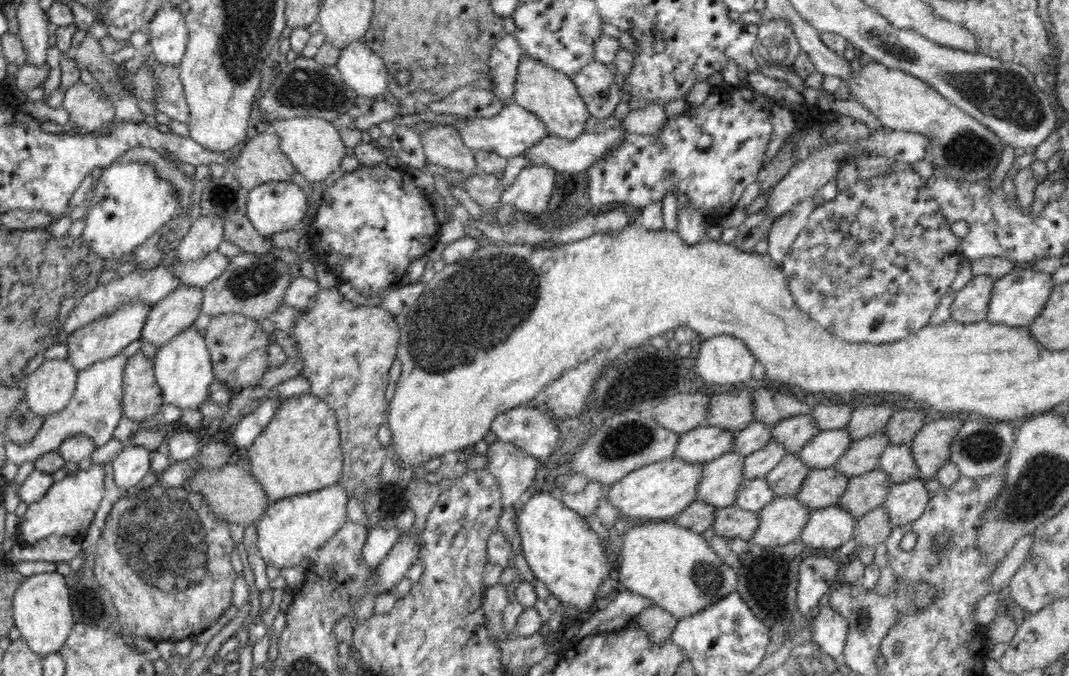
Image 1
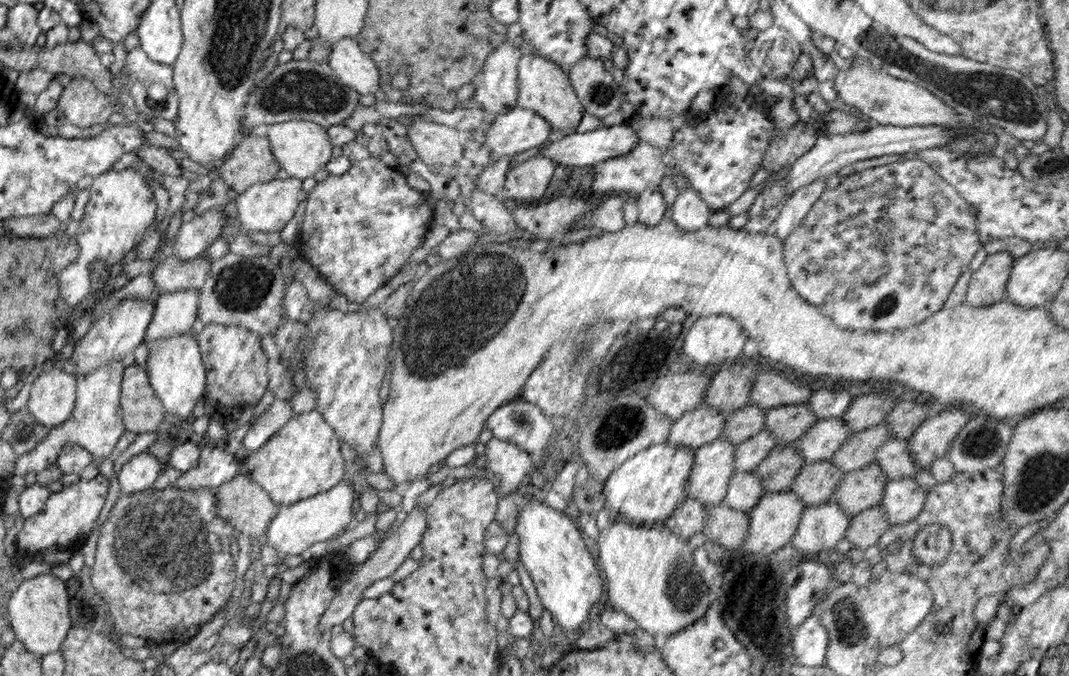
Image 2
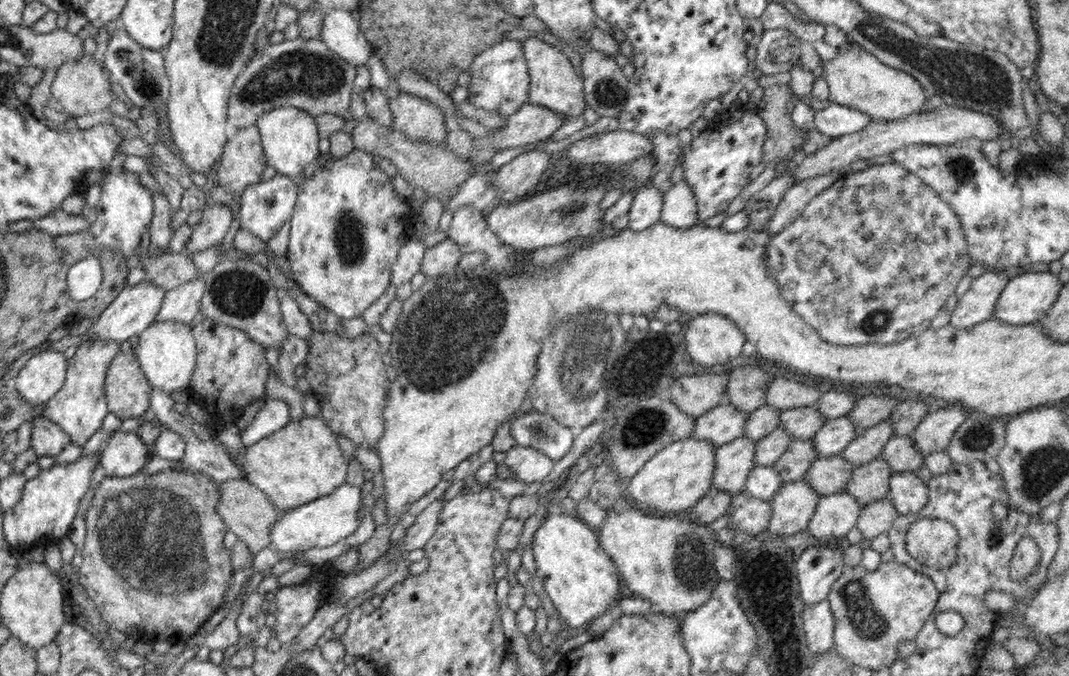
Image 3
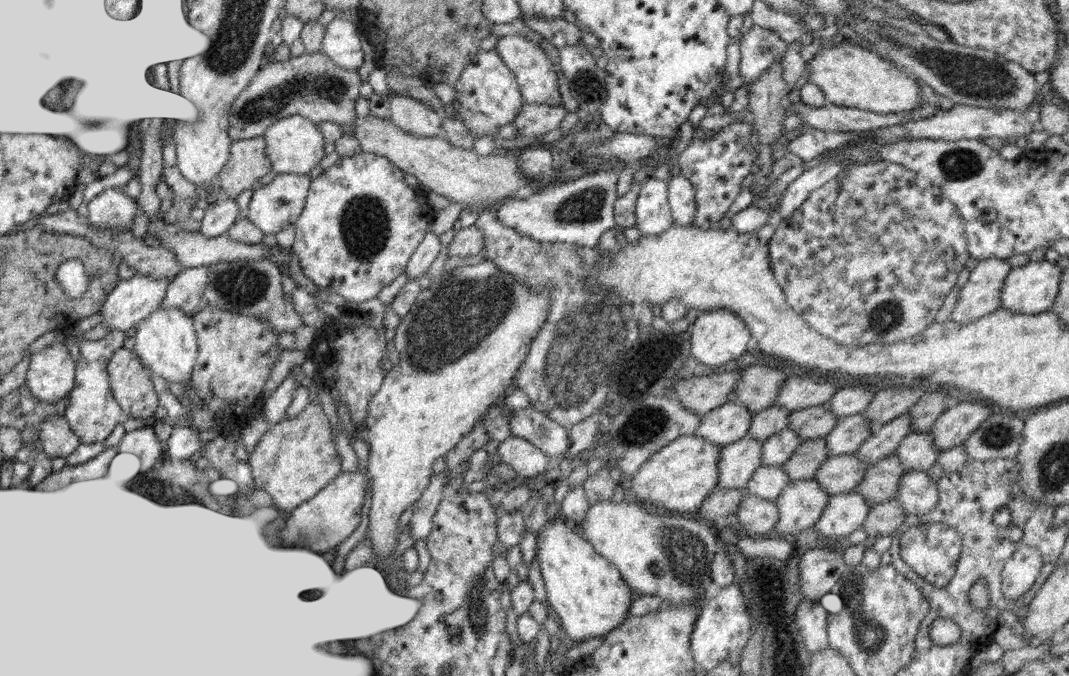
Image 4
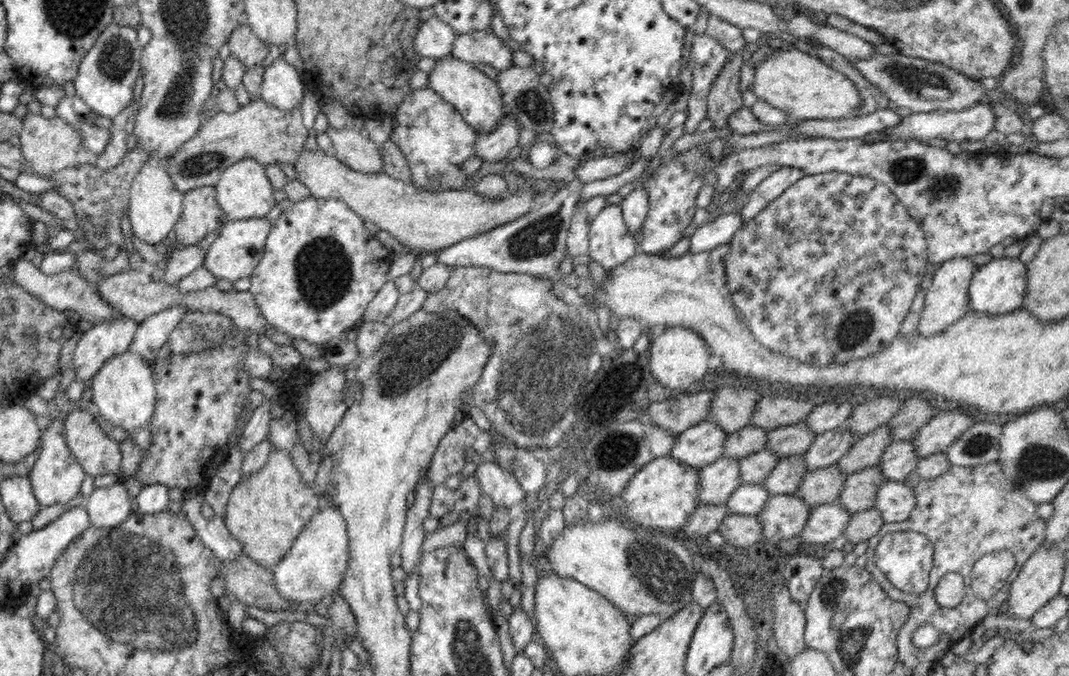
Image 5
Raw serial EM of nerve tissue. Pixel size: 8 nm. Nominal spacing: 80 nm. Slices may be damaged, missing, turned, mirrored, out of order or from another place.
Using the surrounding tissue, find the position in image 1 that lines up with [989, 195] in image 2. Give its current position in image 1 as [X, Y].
[977, 212]

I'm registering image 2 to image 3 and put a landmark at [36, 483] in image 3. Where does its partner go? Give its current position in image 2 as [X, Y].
[53, 497]

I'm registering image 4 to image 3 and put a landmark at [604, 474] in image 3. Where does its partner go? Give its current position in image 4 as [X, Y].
[596, 474]

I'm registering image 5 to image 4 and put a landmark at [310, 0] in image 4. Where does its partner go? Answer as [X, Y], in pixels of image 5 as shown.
[253, 49]

